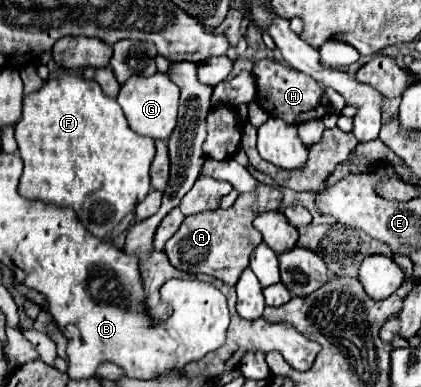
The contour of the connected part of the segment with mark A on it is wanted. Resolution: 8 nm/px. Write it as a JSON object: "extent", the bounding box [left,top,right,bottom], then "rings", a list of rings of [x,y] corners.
{"extent":[165,184,281,286],"rings":[[[259,184],[253,192],[239,194],[237,202],[231,208],[219,208],[217,212],[203,212],[201,216],[187,216],[181,228],[167,240],[165,254],[169,262],[181,272],[189,274],[209,274],[223,280],[229,286],[235,286],[241,272],[249,266],[249,258],[255,246],[261,244],[259,232],[253,228],[257,214],[267,210],[277,210],[281,204],[281,192],[273,186]]]}

